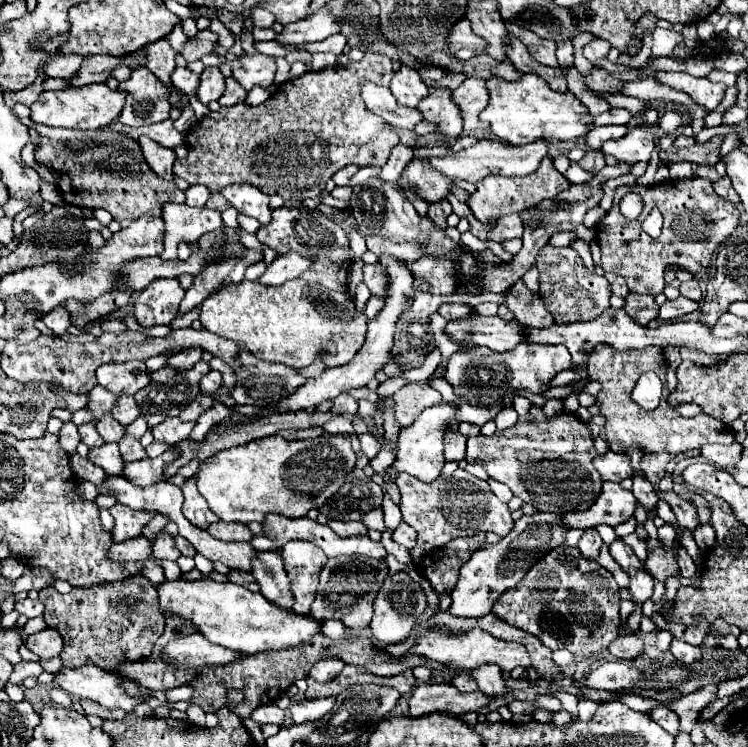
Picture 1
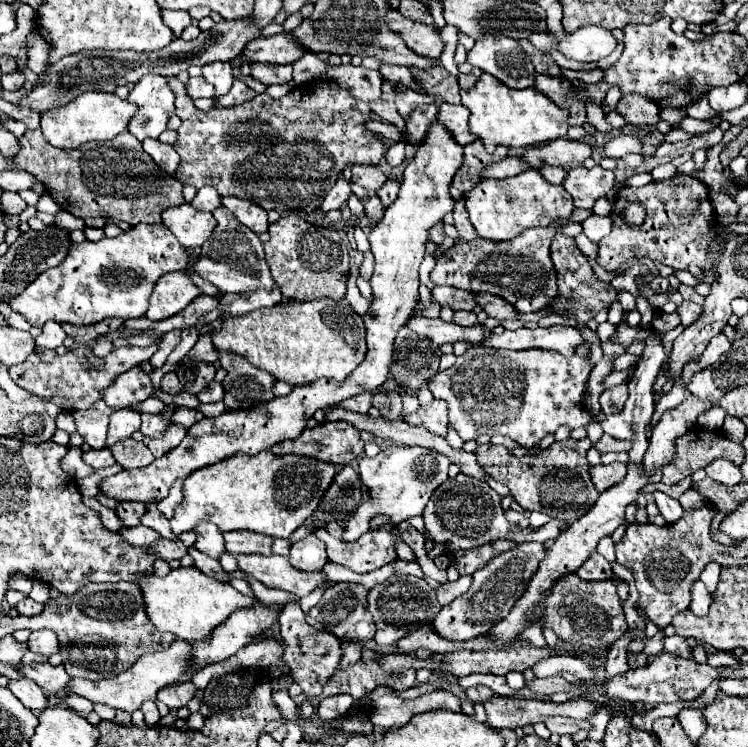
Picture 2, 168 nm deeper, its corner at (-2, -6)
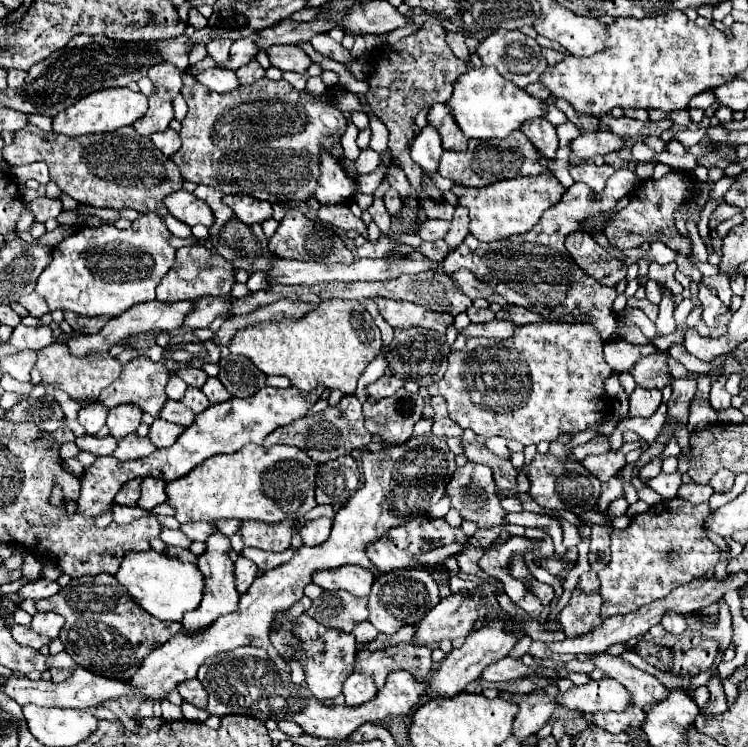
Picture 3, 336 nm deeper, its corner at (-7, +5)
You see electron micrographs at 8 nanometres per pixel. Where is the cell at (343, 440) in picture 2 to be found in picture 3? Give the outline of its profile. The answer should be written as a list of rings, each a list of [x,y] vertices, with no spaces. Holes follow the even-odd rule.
[[[356,395],[342,397],[342,401],[336,407],[328,407],[312,417],[302,417],[292,421],[290,425],[278,427],[264,439],[264,447],[274,445],[296,445],[302,451],[308,453],[308,457],[316,463],[326,463],[330,459],[338,459],[342,455],[350,455],[358,445],[368,445],[372,435],[364,427],[364,415],[362,415],[362,403]]]

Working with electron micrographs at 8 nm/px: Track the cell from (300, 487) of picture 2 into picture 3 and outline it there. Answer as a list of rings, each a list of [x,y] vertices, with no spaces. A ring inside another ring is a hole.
[[[246,445],[230,455],[214,455],[184,477],[166,483],[166,501],[176,509],[180,523],[220,519],[284,521],[286,517],[296,521],[316,507],[316,469],[318,465],[298,447],[278,445],[264,449],[260,445]]]

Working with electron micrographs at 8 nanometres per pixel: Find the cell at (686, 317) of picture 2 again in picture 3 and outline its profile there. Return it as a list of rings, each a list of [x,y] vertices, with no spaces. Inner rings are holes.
[[[700,285],[700,293],[698,293],[698,299],[700,299],[700,305],[704,309],[702,313],[702,319],[708,327],[716,327],[718,323],[718,317],[724,315],[728,311],[728,307],[716,297],[716,293],[712,293],[706,285]]]

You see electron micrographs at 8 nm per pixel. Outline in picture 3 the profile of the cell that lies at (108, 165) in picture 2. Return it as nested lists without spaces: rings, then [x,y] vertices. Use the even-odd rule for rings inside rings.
[[[36,127],[24,129],[22,133],[16,133],[14,143],[6,145],[2,149],[2,157],[10,165],[20,163],[34,163],[44,161],[50,165],[52,181],[62,189],[62,193],[74,197],[78,203],[90,203],[94,207],[110,207],[110,209],[136,209],[140,213],[154,213],[164,217],[168,211],[162,203],[162,199],[178,189],[182,189],[182,177],[174,161],[166,155],[162,155],[154,143],[148,137],[142,137],[134,131],[134,127],[122,127],[114,133],[100,133],[100,135],[84,135],[84,137],[64,137],[58,133],[44,133]]]

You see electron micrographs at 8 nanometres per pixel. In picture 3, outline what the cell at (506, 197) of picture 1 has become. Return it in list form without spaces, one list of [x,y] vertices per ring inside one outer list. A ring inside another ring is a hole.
[[[516,177],[498,181],[486,187],[462,187],[454,185],[452,193],[458,198],[458,203],[470,211],[470,235],[478,241],[496,241],[510,235],[520,235],[532,229],[542,213],[556,205],[566,191],[556,177]]]

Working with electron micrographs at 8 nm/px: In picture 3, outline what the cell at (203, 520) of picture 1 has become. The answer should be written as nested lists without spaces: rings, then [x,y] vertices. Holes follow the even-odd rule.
[[[218,533],[218,537],[210,537],[210,541],[206,541],[208,545],[208,551],[204,555],[198,557],[198,569],[200,573],[204,575],[204,595],[202,595],[202,603],[198,609],[186,613],[182,617],[182,633],[188,633],[188,635],[194,635],[194,633],[202,633],[202,629],[208,629],[220,615],[226,615],[226,613],[232,613],[234,609],[238,609],[238,591],[236,591],[236,585],[234,585],[234,565],[228,557],[228,549],[230,549],[230,543],[228,543],[228,537]]]

